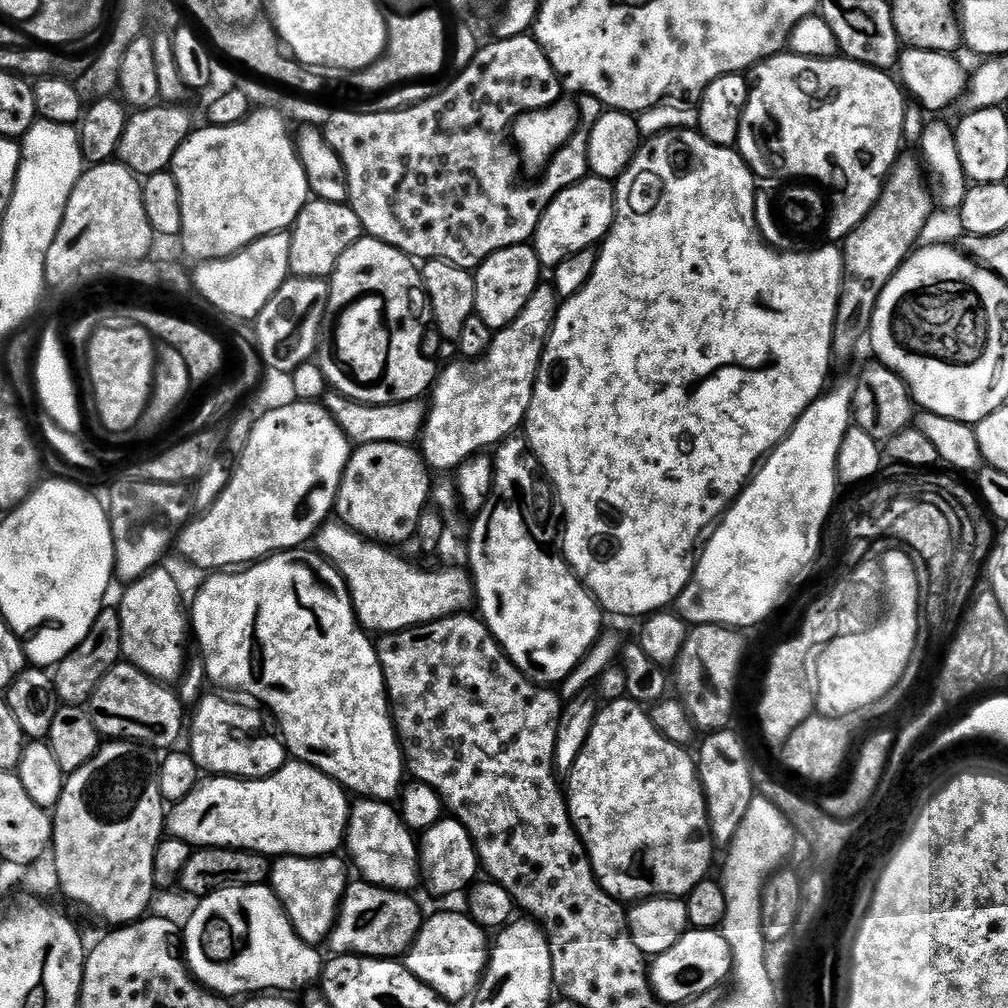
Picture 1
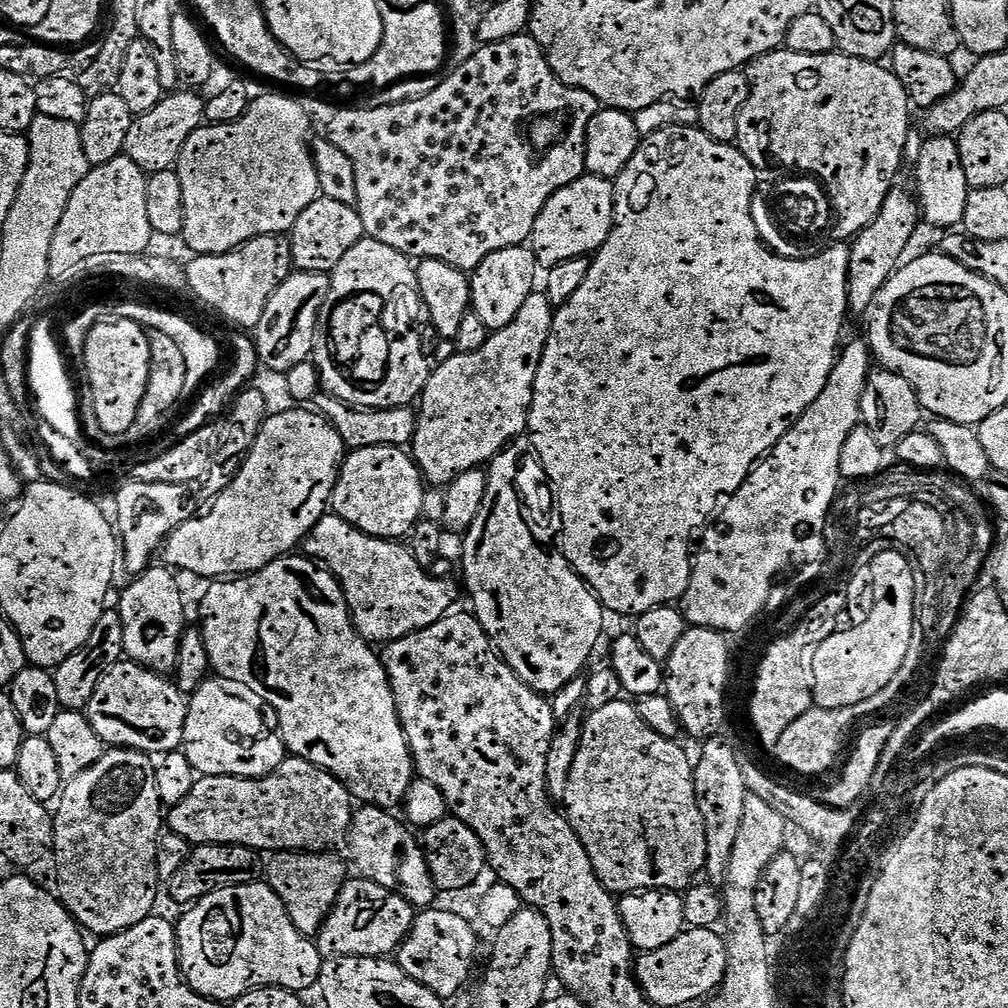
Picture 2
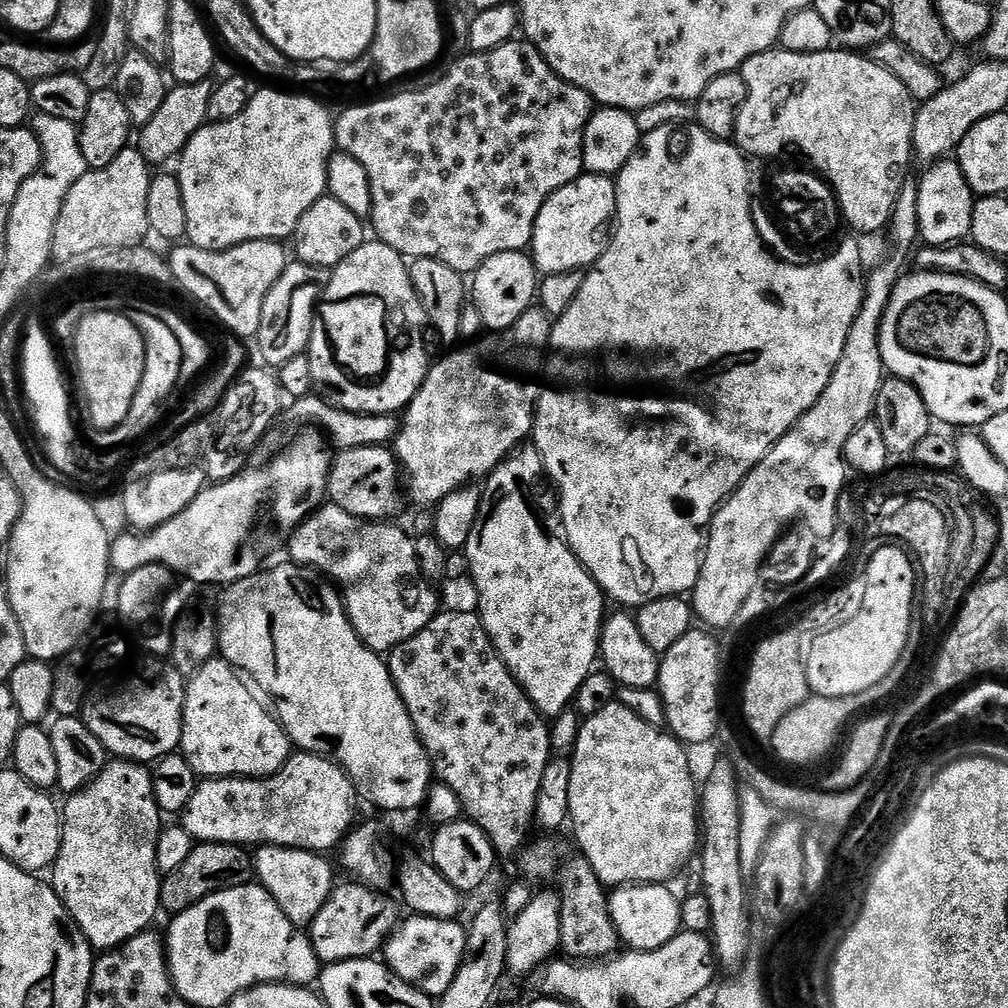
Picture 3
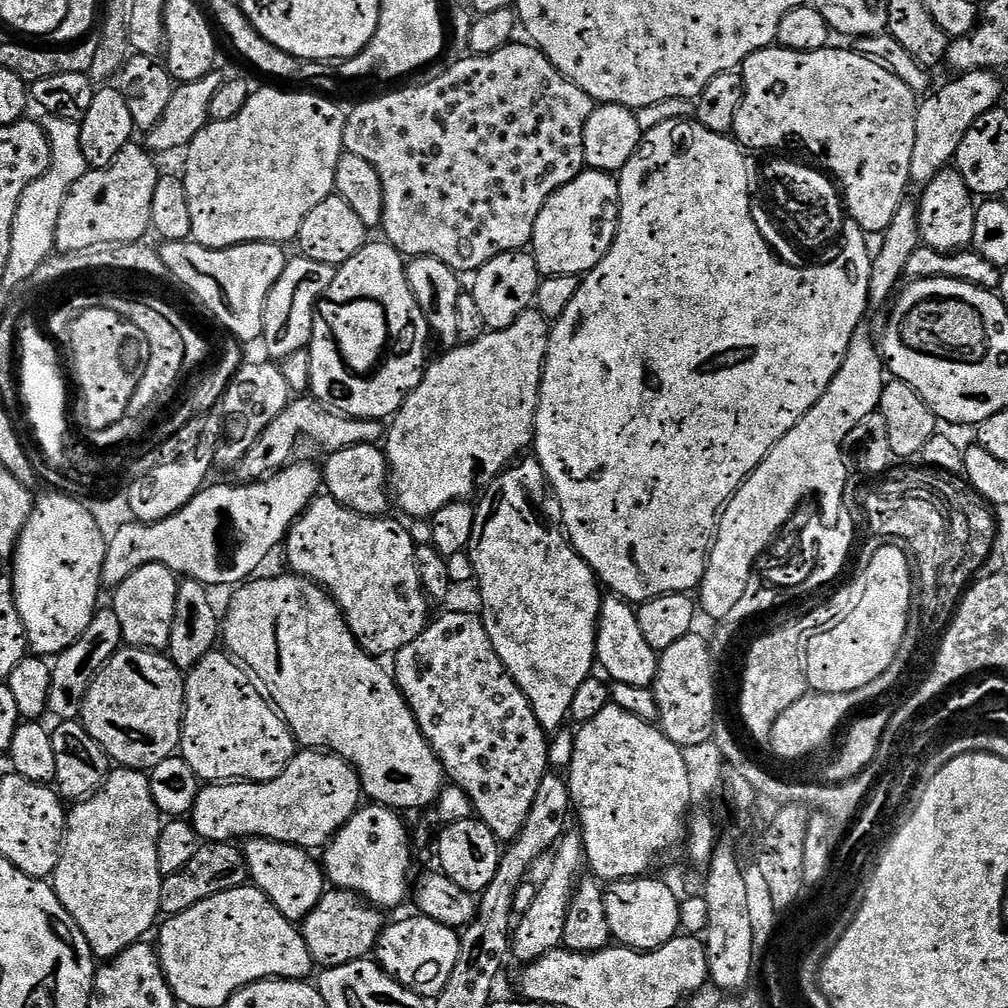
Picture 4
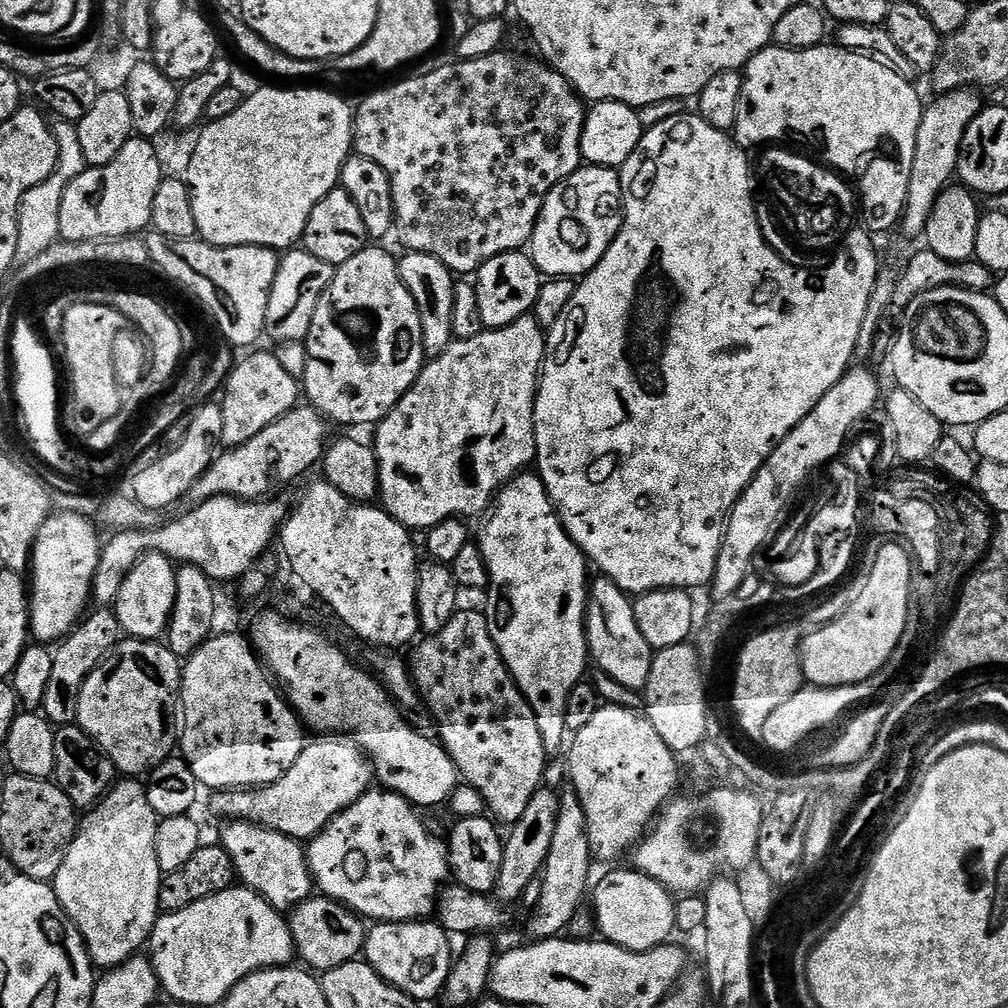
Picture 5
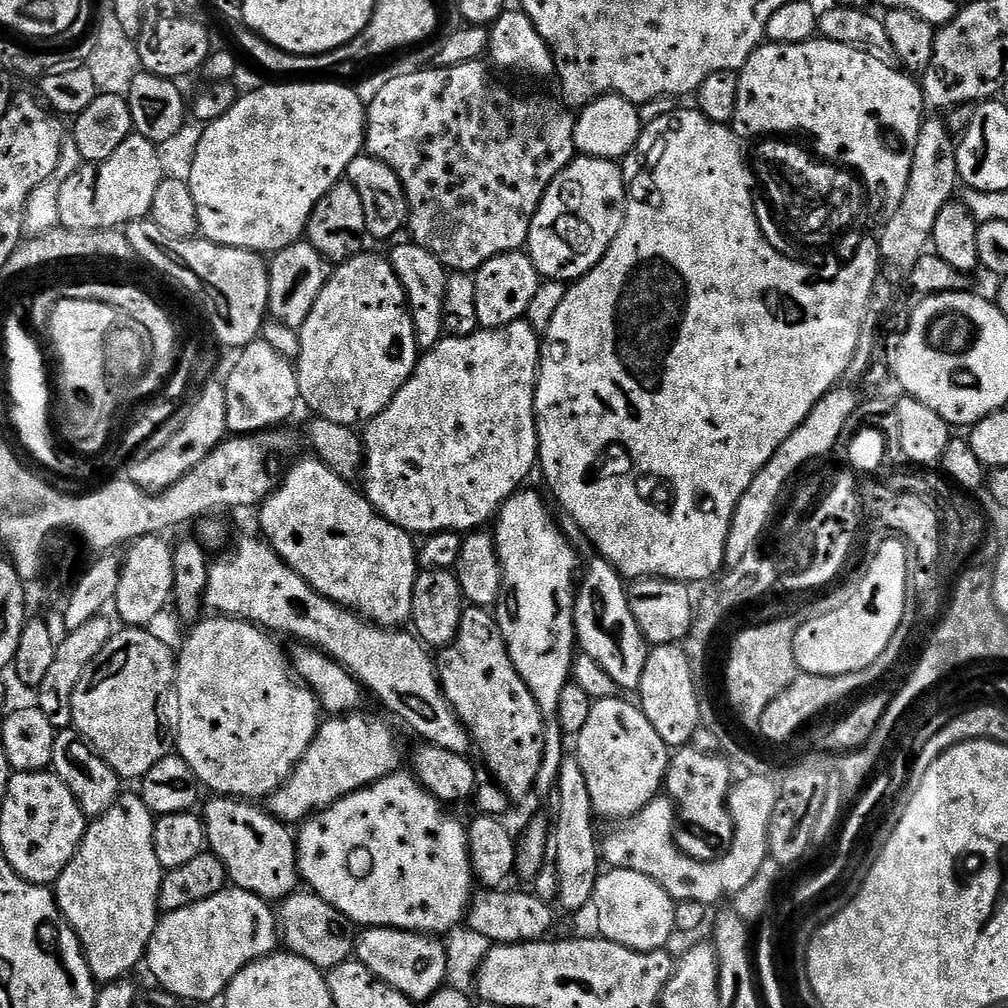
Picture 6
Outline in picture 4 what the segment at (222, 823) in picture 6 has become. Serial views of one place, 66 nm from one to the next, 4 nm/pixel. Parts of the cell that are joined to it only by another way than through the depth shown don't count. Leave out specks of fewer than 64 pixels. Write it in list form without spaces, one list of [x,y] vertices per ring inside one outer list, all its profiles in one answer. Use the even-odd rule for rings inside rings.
[[[259,838],[249,839],[242,851],[248,863],[251,883],[264,892],[288,920],[302,922],[312,913],[314,906],[318,906],[326,891],[326,877],[321,861],[312,857],[315,855],[303,848],[295,848],[293,844]]]

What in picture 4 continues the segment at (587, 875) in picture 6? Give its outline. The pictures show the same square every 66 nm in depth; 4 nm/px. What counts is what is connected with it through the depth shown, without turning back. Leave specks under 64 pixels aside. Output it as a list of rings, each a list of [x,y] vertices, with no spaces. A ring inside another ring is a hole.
[[[569,829],[561,836],[550,858],[550,870],[543,884],[541,882],[537,887],[534,902],[530,902],[530,910],[519,913],[515,921],[510,937],[510,952],[523,962],[531,962],[547,952],[555,952],[564,943],[568,907],[575,892],[578,872],[585,863],[583,835],[574,830]]]

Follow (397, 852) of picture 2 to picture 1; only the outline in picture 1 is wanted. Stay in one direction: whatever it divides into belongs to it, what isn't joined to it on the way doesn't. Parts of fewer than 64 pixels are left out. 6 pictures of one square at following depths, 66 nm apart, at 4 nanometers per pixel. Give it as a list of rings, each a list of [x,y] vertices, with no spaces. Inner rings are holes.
[[[360,798],[349,807],[346,852],[347,848],[367,883],[408,894],[421,879],[417,837],[411,828],[407,828],[399,811],[391,803]]]

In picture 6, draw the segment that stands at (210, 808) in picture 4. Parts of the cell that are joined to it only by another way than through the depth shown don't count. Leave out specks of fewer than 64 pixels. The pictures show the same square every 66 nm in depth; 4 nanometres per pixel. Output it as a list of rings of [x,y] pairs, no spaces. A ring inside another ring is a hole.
[[[336,714],[328,721],[321,723],[316,729],[316,736],[312,745],[304,752],[304,757],[297,762],[286,783],[277,788],[271,796],[267,797],[266,808],[281,824],[289,826],[299,825],[309,816],[324,811],[325,808],[335,804],[343,796],[349,796],[360,788],[375,784],[383,776],[391,776],[397,771],[400,764],[400,752],[396,749],[396,740],[392,732],[380,720],[367,720],[361,714]]]

